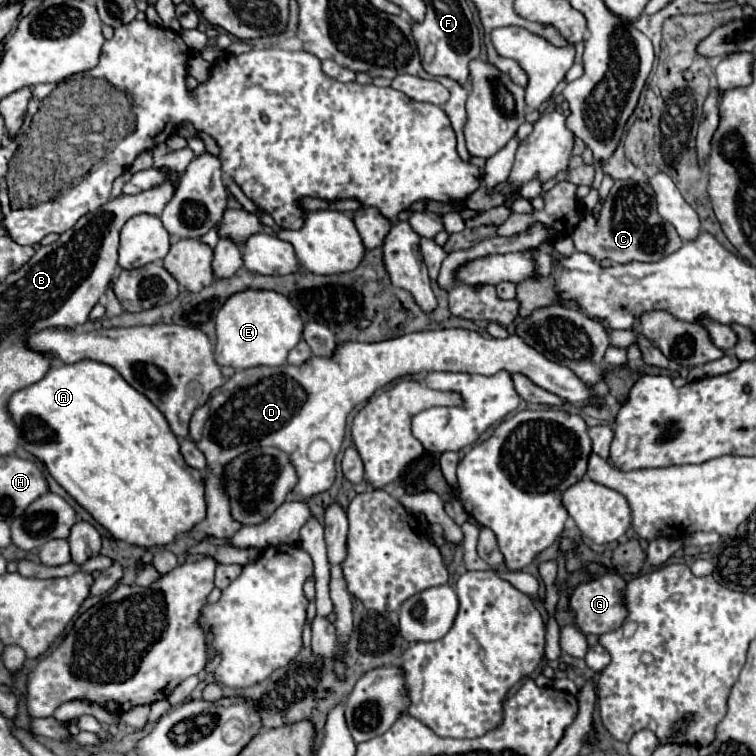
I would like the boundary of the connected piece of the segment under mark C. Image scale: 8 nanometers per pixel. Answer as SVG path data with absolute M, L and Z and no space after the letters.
M614 181L614 187L602 203L600 217L584 213L572 231L572 241L576 249L596 259L610 259L612 263L658 261L682 245L674 225L658 215L652 187L636 181Z

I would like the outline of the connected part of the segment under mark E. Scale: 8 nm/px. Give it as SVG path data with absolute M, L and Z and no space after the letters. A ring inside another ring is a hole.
M254 291L236 293L220 309L216 317L216 351L218 365L230 365L234 369L248 369L256 365L284 365L290 349L302 339L304 321L296 307L280 293Z

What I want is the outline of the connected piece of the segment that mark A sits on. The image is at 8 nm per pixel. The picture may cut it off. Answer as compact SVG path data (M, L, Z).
M92 359L50 367L44 379L16 391L6 407L20 429L20 445L40 459L48 473L116 539L138 547L164 545L204 519L202 473L180 461L178 439L164 415L146 395L130 387L114 367Z

